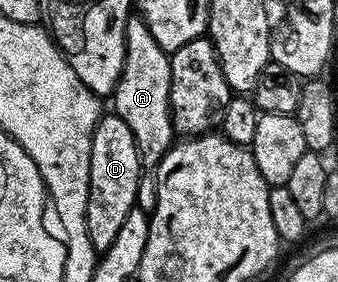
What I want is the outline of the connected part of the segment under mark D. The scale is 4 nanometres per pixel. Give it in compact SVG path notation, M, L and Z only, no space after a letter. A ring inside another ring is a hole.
M116 114L102 115L98 120L95 130L91 134L91 166L89 167L89 193L87 194L87 206L85 207L85 225L87 226L87 238L91 242L94 253L106 252L115 242L115 238L122 228L123 222L127 222L127 214L131 214L137 202L137 187L141 181L143 169L141 159L135 146L135 134Z

